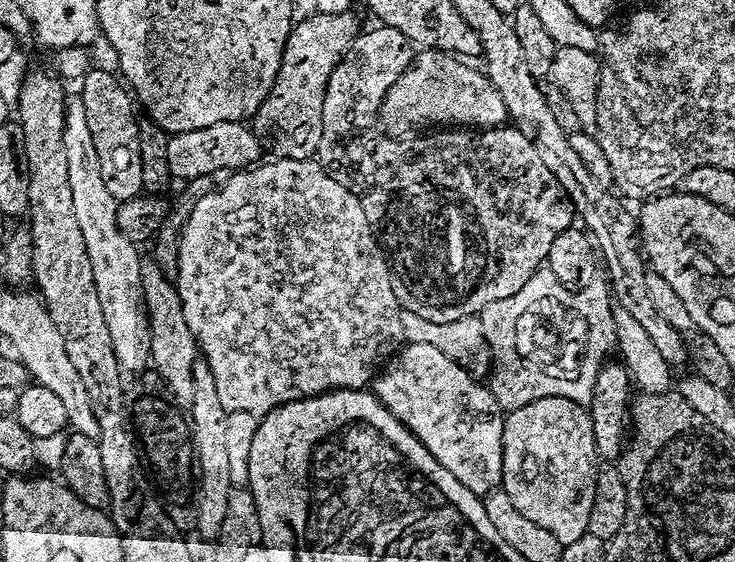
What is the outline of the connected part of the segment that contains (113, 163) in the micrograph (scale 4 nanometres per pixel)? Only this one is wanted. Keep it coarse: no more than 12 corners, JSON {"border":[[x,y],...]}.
{"border":[[96,66],[79,81],[102,182],[119,202],[144,183],[134,97]]}

